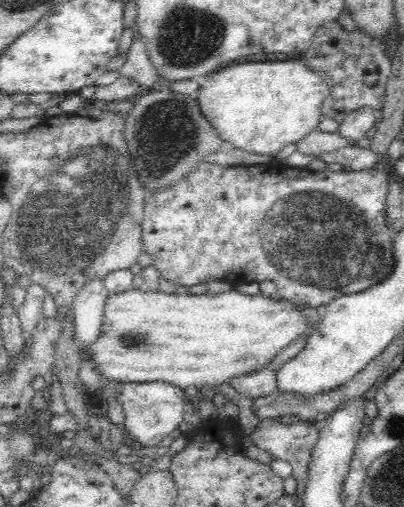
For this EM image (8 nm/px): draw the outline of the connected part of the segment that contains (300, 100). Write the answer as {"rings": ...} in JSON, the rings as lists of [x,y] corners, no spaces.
{"rings":[[[300,61],[232,63],[212,73],[195,95],[202,113],[226,142],[248,153],[277,156],[285,145],[318,129],[329,85]]]}

